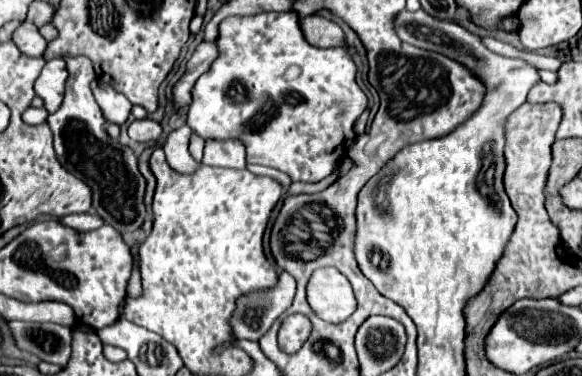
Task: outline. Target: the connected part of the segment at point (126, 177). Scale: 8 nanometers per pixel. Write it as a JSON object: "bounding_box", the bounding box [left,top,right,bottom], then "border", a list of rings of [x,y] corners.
{"bounding_box":[47,56,145,234],"border":[[[67,56],[63,60],[67,62],[67,70],[69,70],[69,78],[67,78],[67,86],[65,86],[65,100],[63,100],[63,106],[55,114],[49,114],[47,118],[47,124],[51,126],[51,132],[55,138],[57,160],[61,162],[61,166],[67,172],[81,178],[83,182],[87,182],[89,188],[93,188],[91,190],[93,192],[93,208],[105,220],[105,224],[113,226],[121,234],[133,234],[141,228],[143,218],[145,218],[145,206],[143,206],[145,178],[137,170],[137,158],[129,146],[121,146],[119,142],[113,142],[103,128],[107,120],[101,114],[101,108],[97,106],[93,92],[91,92],[91,82],[95,80],[95,72],[93,72],[93,64],[89,62],[89,58]]]}

